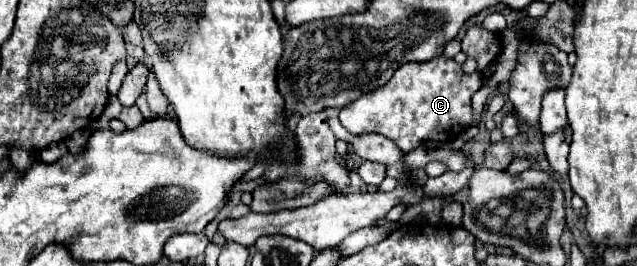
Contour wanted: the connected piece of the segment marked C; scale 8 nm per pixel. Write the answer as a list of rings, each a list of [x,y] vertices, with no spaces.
[[[436,56],[430,62],[408,62],[396,70],[388,84],[344,106],[338,118],[352,134],[376,132],[398,140],[400,152],[408,154],[424,142],[454,140],[464,128],[478,124],[472,116],[472,94],[482,86],[482,78],[482,72],[464,74],[462,66],[446,56]]]

